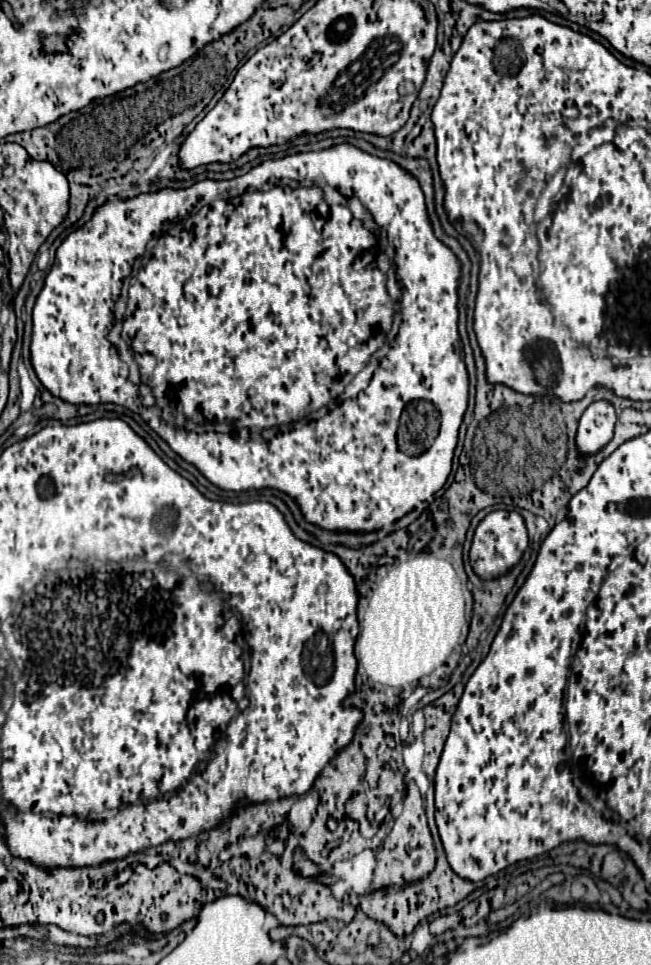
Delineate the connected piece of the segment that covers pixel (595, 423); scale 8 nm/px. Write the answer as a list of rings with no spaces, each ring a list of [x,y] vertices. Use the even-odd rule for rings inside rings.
[[[593,402],[581,416],[575,446],[581,458],[597,454],[613,438],[615,428],[615,410],[609,402]]]

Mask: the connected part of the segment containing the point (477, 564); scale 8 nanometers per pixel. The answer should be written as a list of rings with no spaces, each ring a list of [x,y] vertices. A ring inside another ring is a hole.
[[[495,510],[487,514],[481,524],[475,530],[471,552],[469,552],[469,562],[473,566],[473,572],[481,580],[493,580],[509,572],[523,556],[527,550],[527,528],[523,524],[523,518],[517,512],[505,512],[505,510]]]

